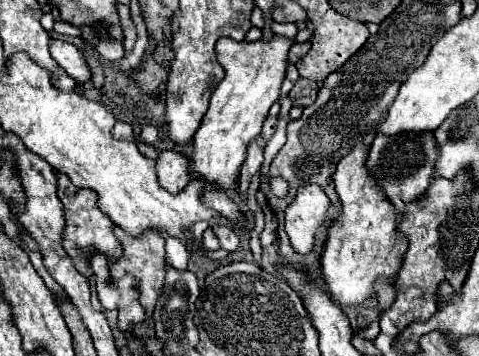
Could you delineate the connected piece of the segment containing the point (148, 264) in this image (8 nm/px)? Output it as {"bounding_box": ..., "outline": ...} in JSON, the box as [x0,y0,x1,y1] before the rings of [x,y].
{"bounding_box":[110,226,166,336],"outline":[[[114,226],[114,234],[122,244],[122,256],[110,264],[112,278],[122,278],[124,274],[132,274],[140,280],[140,304],[146,308],[146,324],[136,326],[136,334],[146,334],[154,336],[154,322],[152,322],[152,312],[156,306],[156,300],[160,296],[160,288],[164,282],[164,262],[166,262],[166,252],[164,252],[164,238],[156,230],[146,230],[146,234],[140,234],[138,238],[130,238],[120,226]]]}

